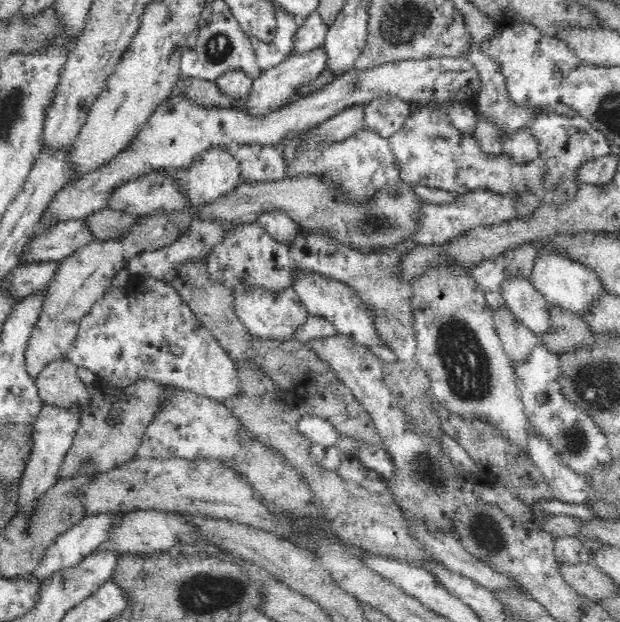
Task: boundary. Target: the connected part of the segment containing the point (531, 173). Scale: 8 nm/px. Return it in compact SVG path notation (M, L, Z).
M413 102L413 104L415 106L411 115L404 121L404 126L388 138L388 145L390 145L392 153L396 156L401 180L405 183L412 186L421 184L432 189L437 188L458 192L462 195L480 190L490 191L497 195L510 195L511 198L519 200L518 203L515 201L515 204L517 204L517 213L520 218L532 216L536 212L536 208L540 208L540 206L562 206L562 204L566 204L566 202L576 198L575 196L580 186L576 177L568 178L568 180L564 180L560 184L549 184L545 180L547 166L539 157L536 160L526 162L526 164L516 164L504 154L486 156L484 151L480 150L480 145L478 145L478 141L476 141L473 134L464 133L456 129L448 114L445 114L443 110L431 110L427 104L424 105L424 108L420 108L420 104L416 102Z

